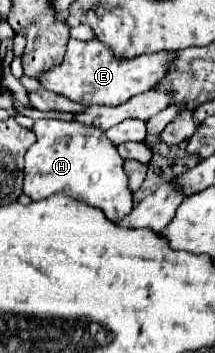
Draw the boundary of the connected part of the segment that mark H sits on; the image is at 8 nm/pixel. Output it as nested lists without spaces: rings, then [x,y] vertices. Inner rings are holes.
[[[38,119],[32,131],[38,141],[24,157],[24,193],[32,201],[64,193],[102,209],[110,221],[118,221],[132,211],[132,193],[128,191],[124,159],[104,131],[58,119]]]

